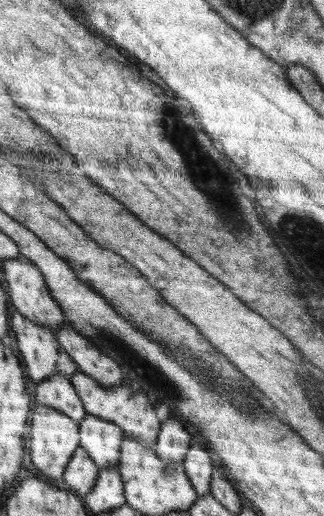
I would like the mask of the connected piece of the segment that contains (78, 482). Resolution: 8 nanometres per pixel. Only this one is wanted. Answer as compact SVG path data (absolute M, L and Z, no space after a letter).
M81 446L76 450L77 455L72 455L73 463L68 463L69 471L64 471L63 477L67 487L87 496L96 484L100 469Z

